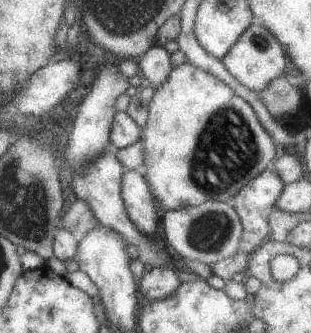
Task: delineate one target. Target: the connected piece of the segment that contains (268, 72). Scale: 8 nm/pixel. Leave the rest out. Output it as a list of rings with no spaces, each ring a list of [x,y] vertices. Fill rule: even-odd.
[[[254,24],[246,28],[240,38],[232,45],[232,48],[221,58],[226,70],[232,74],[234,80],[238,80],[242,86],[251,91],[262,91],[267,85],[284,72],[289,65],[287,54],[283,44],[264,26]]]

